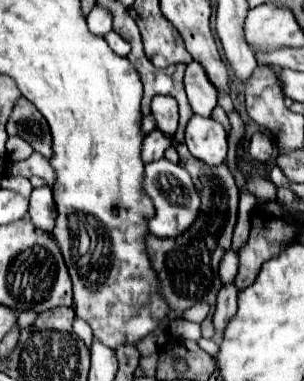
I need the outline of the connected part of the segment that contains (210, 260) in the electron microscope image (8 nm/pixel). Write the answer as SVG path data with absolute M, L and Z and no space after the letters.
M176 131L174 135L174 147L180 153L180 165L190 171L196 187L202 193L202 209L198 221L180 237L176 239L160 239L154 235L148 235L146 249L152 261L152 267L156 269L160 283L162 283L162 297L170 303L170 307L176 311L176 317L182 317L186 309L190 309L198 301L208 301L212 307L216 303L216 295L220 291L220 277L218 277L218 265L224 253L230 249L232 231L236 225L236 213L238 213L238 187L234 183L234 175L226 165L210 167L204 161L190 155L186 143L184 143L184 131Z

